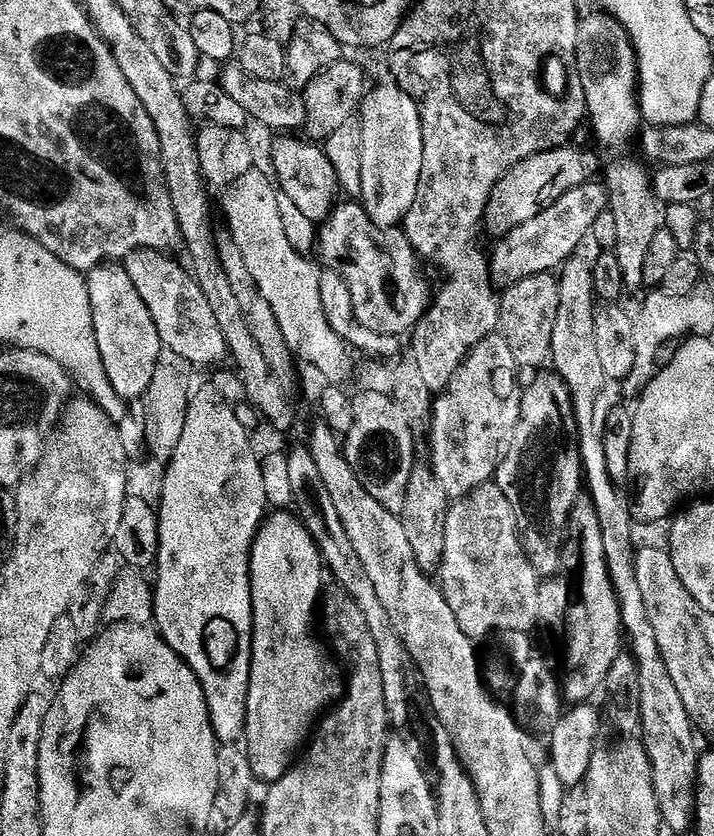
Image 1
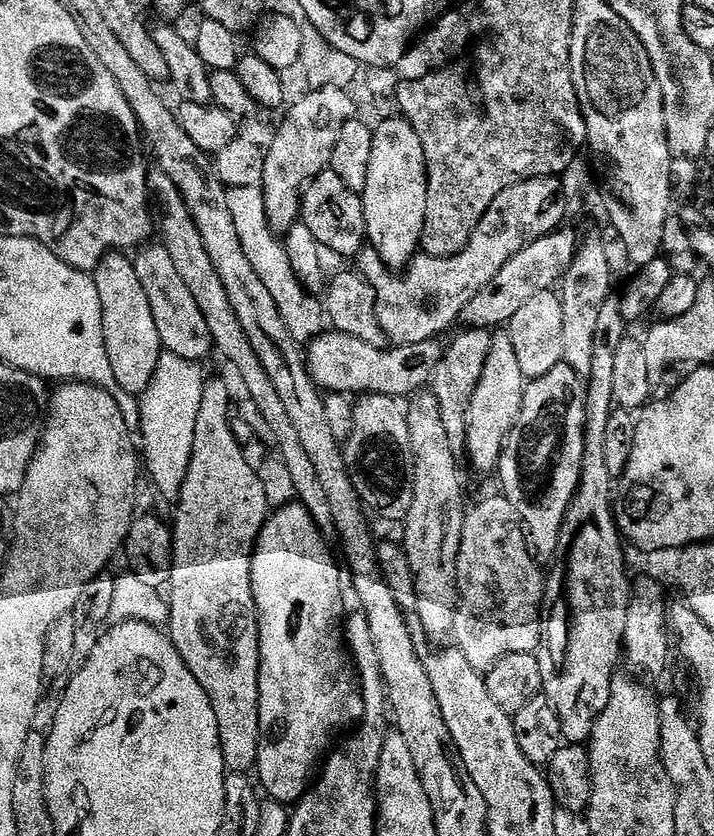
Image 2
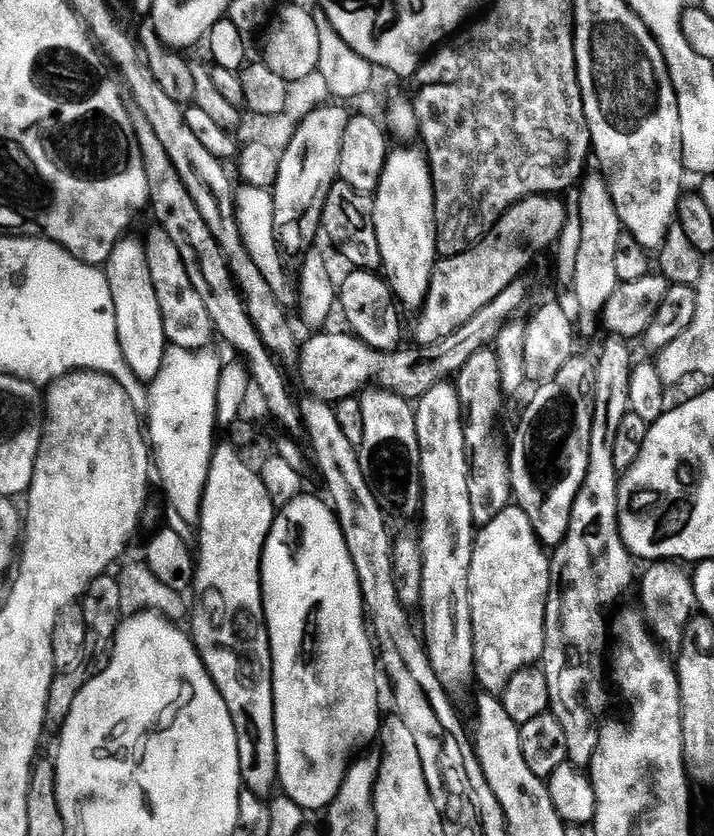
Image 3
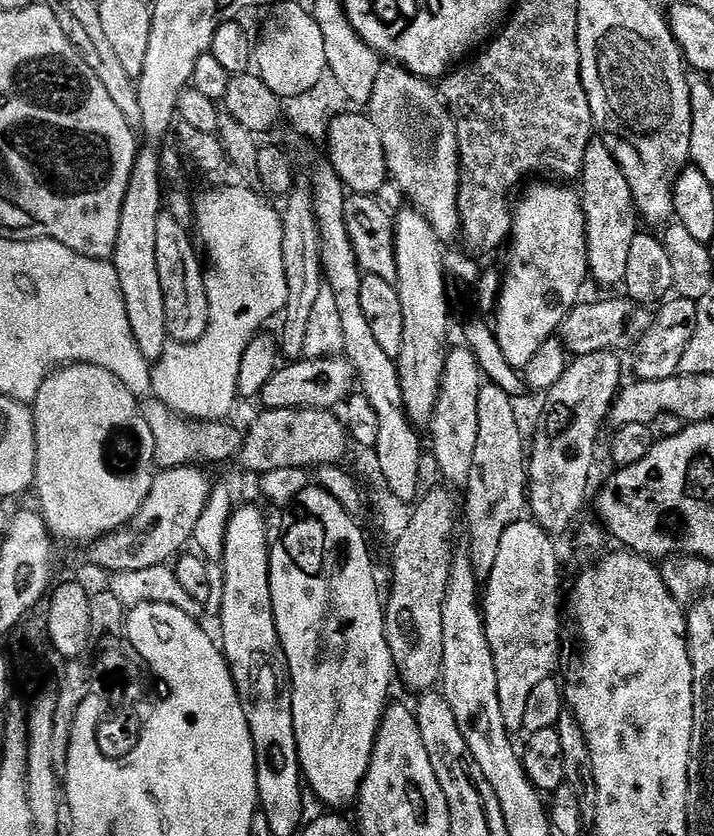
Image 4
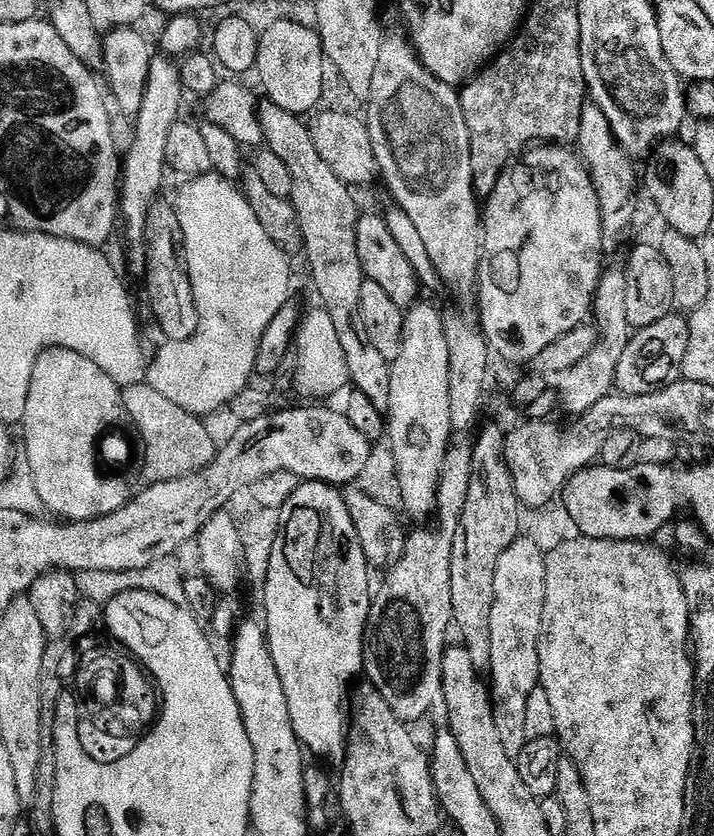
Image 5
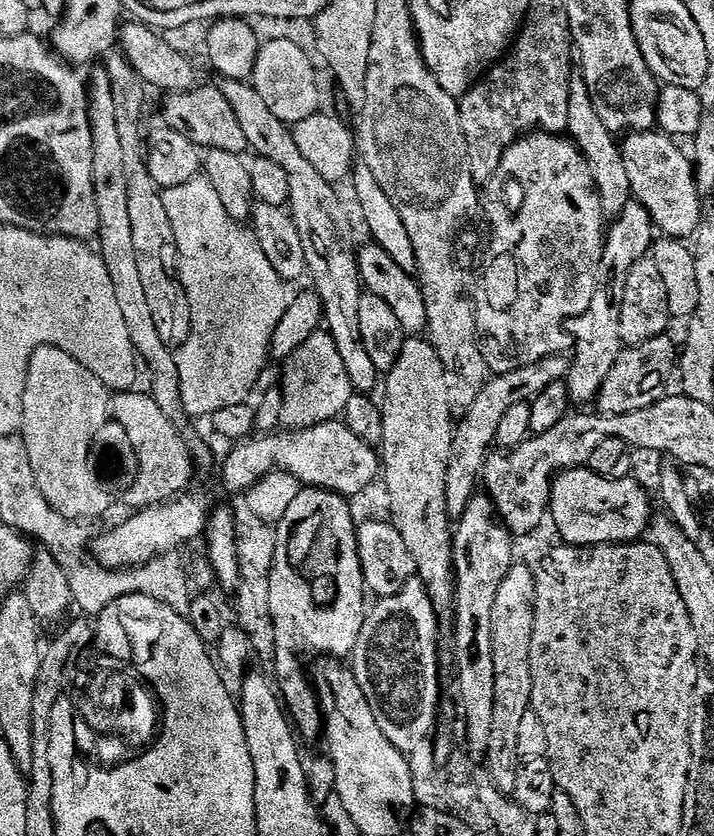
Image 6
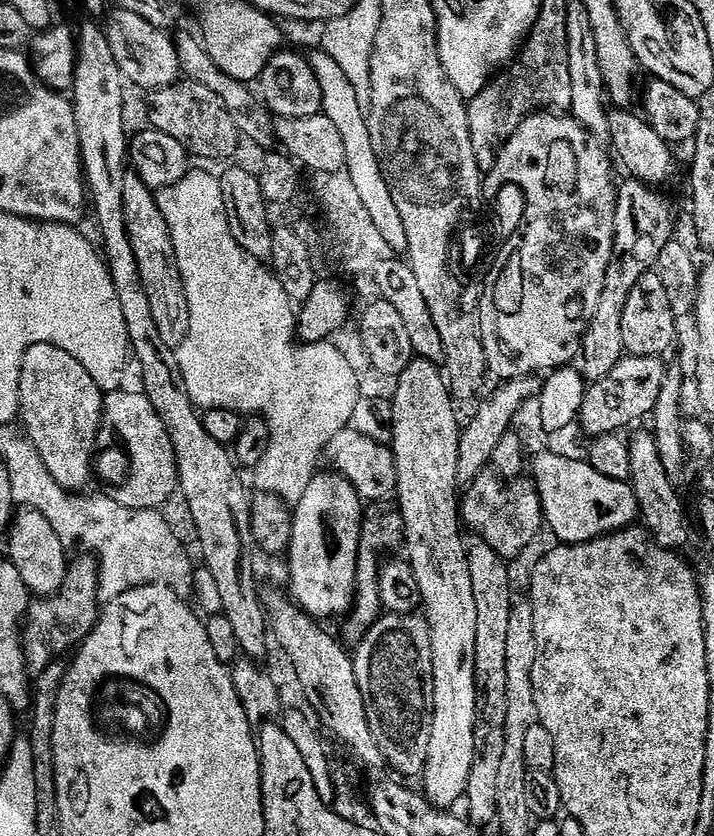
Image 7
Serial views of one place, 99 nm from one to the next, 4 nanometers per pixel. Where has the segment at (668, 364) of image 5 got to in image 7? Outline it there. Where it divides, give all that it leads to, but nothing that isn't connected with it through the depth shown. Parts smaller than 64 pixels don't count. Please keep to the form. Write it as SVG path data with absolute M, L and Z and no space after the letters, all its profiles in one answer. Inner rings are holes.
M625 355L604 378L585 391L578 422L588 437L623 431L622 428L653 413L660 396L666 392L662 361L660 356Z

